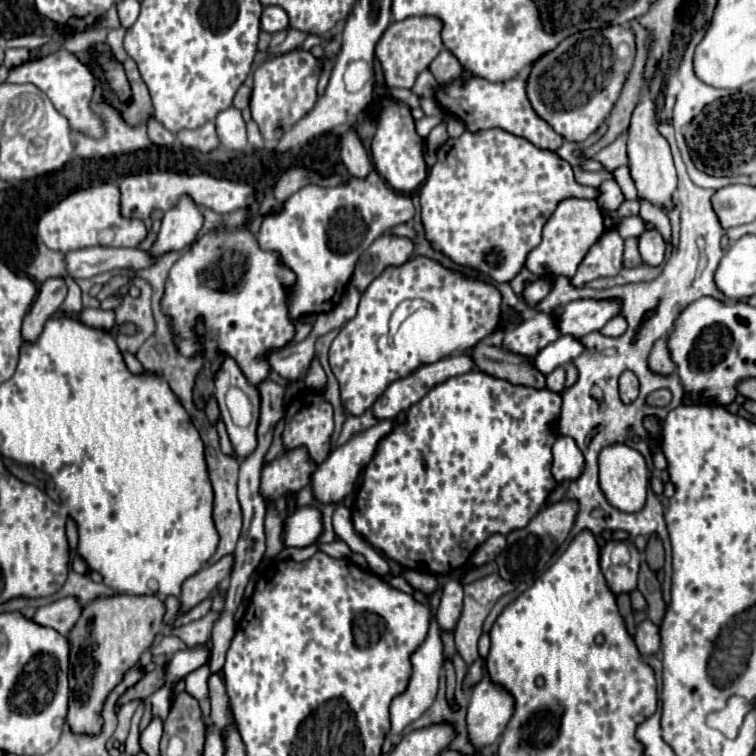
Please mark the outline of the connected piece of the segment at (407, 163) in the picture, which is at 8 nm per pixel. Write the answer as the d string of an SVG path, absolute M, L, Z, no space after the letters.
M391 99L391 101L383 101L381 105L373 105L371 111L373 115L381 117L377 133L371 143L373 167L385 177L385 181L393 189L403 193L413 193L425 181L427 165L423 161L423 137L419 137L415 131L411 109L405 103Z

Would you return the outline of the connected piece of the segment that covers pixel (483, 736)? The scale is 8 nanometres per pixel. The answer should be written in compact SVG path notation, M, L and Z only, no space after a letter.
M485 675L479 685L471 689L467 707L467 739L473 747L491 747L503 733L513 713L513 697L501 687L493 685Z

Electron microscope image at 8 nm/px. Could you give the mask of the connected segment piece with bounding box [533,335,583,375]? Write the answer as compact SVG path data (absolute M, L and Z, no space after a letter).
M563 335L559 337L555 343L547 345L543 351L537 353L537 357L533 359L535 367L541 371L541 373L551 373L553 369L561 367L563 363L569 363L573 361L575 357L579 357L583 351L583 345L575 339L575 337L569 337L569 335Z

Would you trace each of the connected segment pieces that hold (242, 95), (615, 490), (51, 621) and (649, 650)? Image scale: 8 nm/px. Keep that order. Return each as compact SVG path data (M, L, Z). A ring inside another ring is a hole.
M241 85L239 91L237 91L237 95L235 95L235 99L233 99L233 105L237 109L245 109L249 105L249 97L251 97L251 89L247 85Z
M623 443L607 445L599 453L599 485L607 501L625 513L635 513L645 505L647 485L649 485L649 469L643 455Z
M67 597L67 599L55 601L55 603L49 603L45 607L39 607L31 621L35 621L37 625L43 625L43 627L51 627L57 633L65 635L75 625L79 615L81 615L81 605L73 597Z
M645 619L637 625L637 633L635 633L635 643L639 647L639 651L649 657L653 653L659 651L659 627L651 621Z

